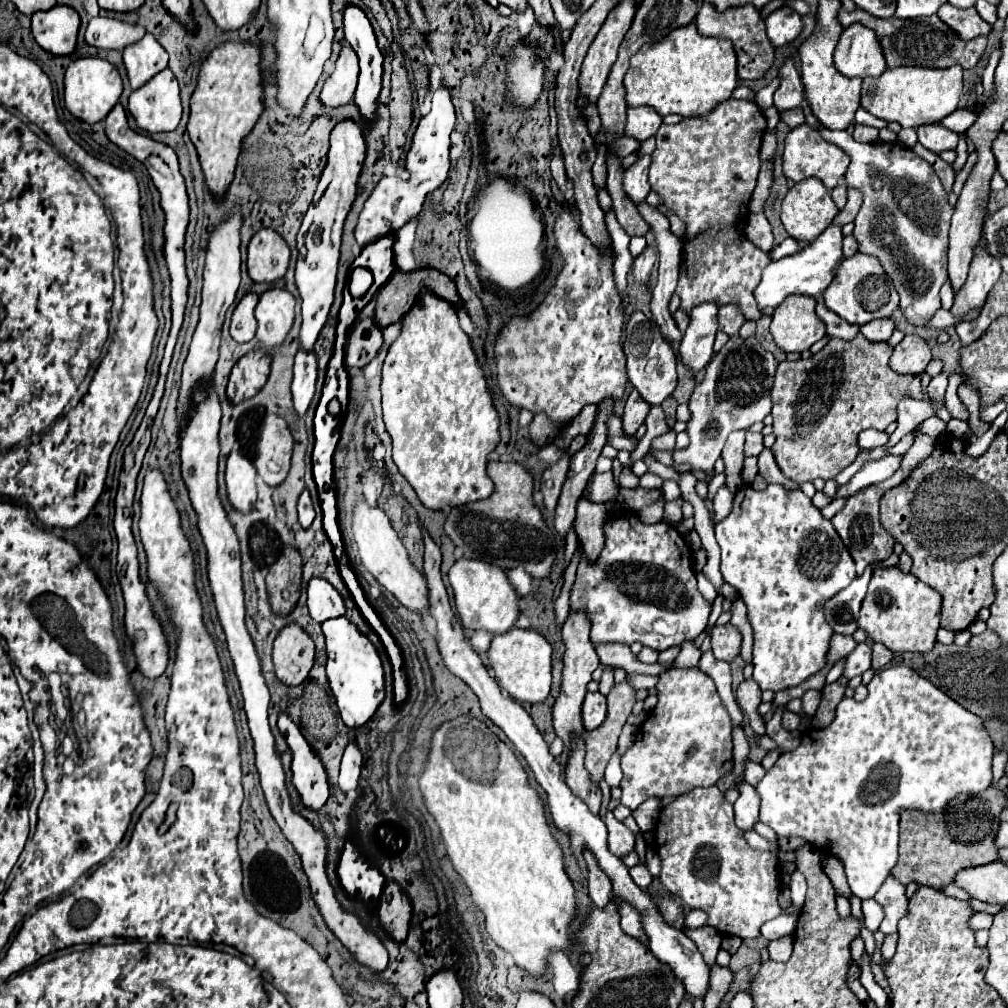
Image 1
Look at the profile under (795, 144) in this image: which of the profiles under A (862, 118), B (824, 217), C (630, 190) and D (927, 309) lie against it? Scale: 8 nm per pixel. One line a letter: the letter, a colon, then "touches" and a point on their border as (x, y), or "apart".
A: apart
B: touches (816, 178)
C: apart
D: touches (836, 146)

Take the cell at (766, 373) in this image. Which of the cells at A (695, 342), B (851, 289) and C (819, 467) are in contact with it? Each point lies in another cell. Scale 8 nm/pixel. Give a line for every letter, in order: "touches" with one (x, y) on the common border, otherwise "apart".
A: touches (708, 363)
B: apart
C: touches (772, 387)

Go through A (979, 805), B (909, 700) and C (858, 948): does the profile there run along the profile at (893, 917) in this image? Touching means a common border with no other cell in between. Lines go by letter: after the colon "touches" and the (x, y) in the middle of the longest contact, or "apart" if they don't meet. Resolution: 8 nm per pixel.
A: touches (898, 879)
B: touches (880, 885)
C: apart

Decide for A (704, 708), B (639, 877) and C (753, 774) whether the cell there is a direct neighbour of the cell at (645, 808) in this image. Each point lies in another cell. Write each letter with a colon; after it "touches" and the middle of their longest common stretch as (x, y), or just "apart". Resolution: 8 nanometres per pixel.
A: touches (645, 800)
B: apart
C: apart

